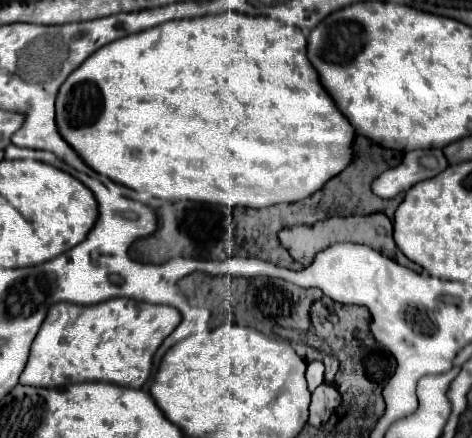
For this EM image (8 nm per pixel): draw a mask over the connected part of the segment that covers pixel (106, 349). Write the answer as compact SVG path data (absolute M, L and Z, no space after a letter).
M113 298L95 306L53 304L33 340L21 384L59 388L77 382L111 382L141 388L149 378L155 350L179 322L181 316L173 306L147 304L131 298Z

